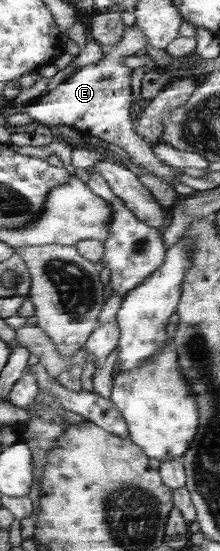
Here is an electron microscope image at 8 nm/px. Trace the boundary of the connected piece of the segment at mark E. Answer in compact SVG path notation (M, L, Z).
M137 26L127 28L123 40L117 46L105 46L101 49L105 53L97 64L89 64L82 69L73 72L63 80L57 87L42 94L37 100L30 102L23 111L28 116L47 127L67 125L78 128L85 135L97 136L100 139L116 144L122 148L130 160L137 166L150 170L153 175L169 183L179 197L192 196L197 192L187 186L176 182L177 176L182 172L177 167L166 165L154 151L154 145L147 142L135 128L133 120L133 90L131 90L131 69L124 63L128 56L137 54L139 50L148 45L146 34Z

